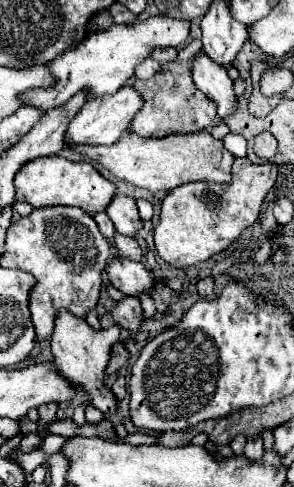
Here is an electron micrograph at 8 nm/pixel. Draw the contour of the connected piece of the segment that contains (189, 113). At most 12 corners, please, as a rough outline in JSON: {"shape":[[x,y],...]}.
{"shape":[[192,60],[136,80],[144,106],[130,132],[194,134],[216,104],[192,84]]}

